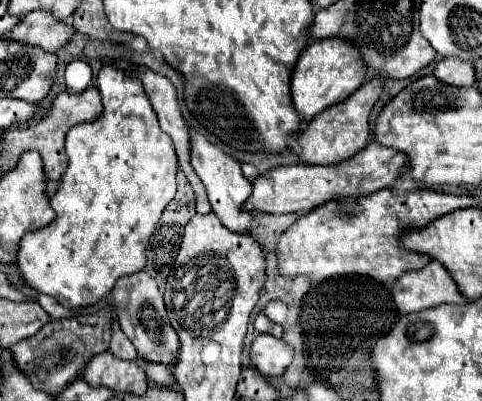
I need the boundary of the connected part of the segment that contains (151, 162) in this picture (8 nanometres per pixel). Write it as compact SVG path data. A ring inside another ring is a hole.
M103 65L97 75L97 89L103 97L103 115L91 123L75 125L67 133L69 167L61 177L61 187L51 199L55 219L41 231L27 231L17 253L17 267L23 283L39 293L61 301L65 309L77 311L95 305L111 293L115 281L143 271L149 237L169 201L175 197L177 155L171 139L161 131L157 115L141 87L141 81L115 65Z

